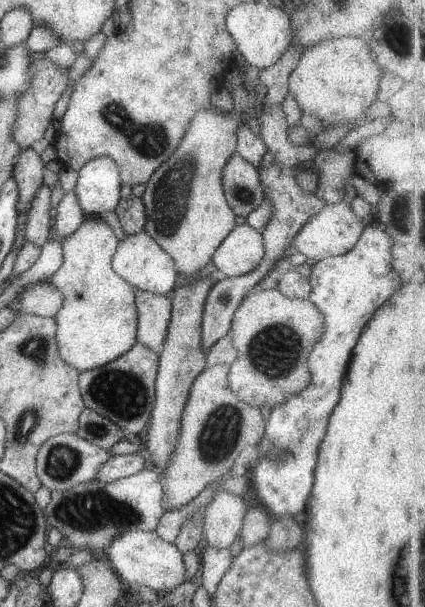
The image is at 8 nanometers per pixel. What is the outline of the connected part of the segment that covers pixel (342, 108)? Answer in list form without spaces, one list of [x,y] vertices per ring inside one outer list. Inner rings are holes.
[[[337,37],[337,39],[323,39],[319,43],[313,43],[311,47],[305,47],[301,57],[297,61],[297,65],[289,75],[287,75],[287,91],[288,94],[295,99],[295,103],[299,105],[299,111],[303,115],[309,115],[323,123],[329,123],[330,127],[334,127],[338,123],[341,125],[356,128],[359,126],[359,119],[363,117],[363,113],[376,103],[377,93],[379,91],[379,81],[383,75],[382,69],[379,68],[373,57],[369,55],[369,47],[362,37]]]

